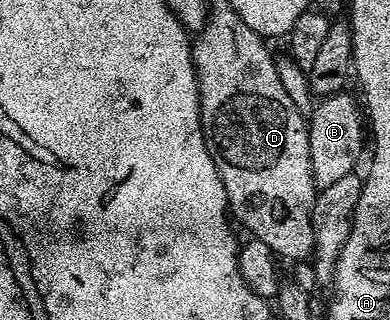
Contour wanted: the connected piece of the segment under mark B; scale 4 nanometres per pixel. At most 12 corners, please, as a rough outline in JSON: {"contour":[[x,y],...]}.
{"contour":[[348,90],[324,96],[307,119],[318,188],[354,174],[362,110]]}

